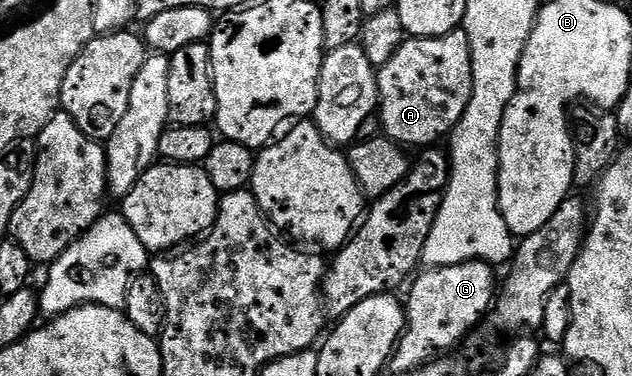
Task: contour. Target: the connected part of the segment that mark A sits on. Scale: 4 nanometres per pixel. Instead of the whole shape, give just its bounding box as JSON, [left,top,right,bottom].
[377,28,472,148]

